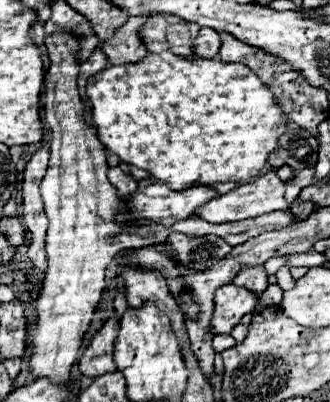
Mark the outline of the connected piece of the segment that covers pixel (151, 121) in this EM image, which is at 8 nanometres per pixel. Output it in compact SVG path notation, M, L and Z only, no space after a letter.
M148 54L146 58L142 58L142 62L136 64L122 64L122 66L108 66L100 72L96 72L94 76L88 78L86 84L86 96L92 102L92 120L98 132L98 140L110 150L114 152L122 162L148 170L154 178L166 182L172 190L184 190L188 186L194 184L216 184L216 182L248 182L252 180L266 164L268 154L274 152L278 148L278 138L286 132L286 120L284 120L284 112L280 110L280 106L274 102L274 96L270 94L268 86L260 82L260 78L244 64L226 64L220 60L204 60L204 58L182 58L176 54Z

